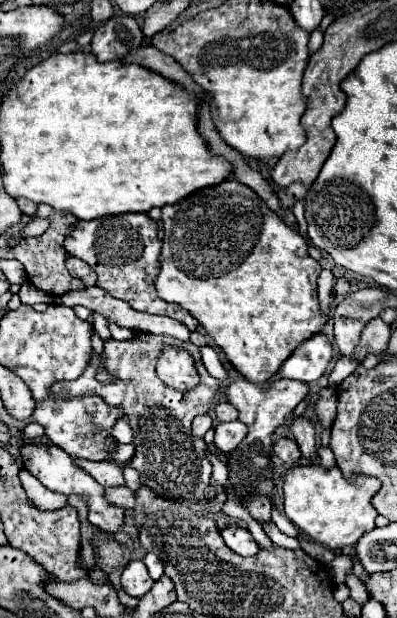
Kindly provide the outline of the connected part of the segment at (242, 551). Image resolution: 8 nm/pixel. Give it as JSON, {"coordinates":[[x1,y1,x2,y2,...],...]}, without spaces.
{"coordinates":[[226,525,220,531,224,543,238,555,242,557,254,557,258,553,258,543,254,541,254,537,250,535,250,531,246,527,240,525]]}

